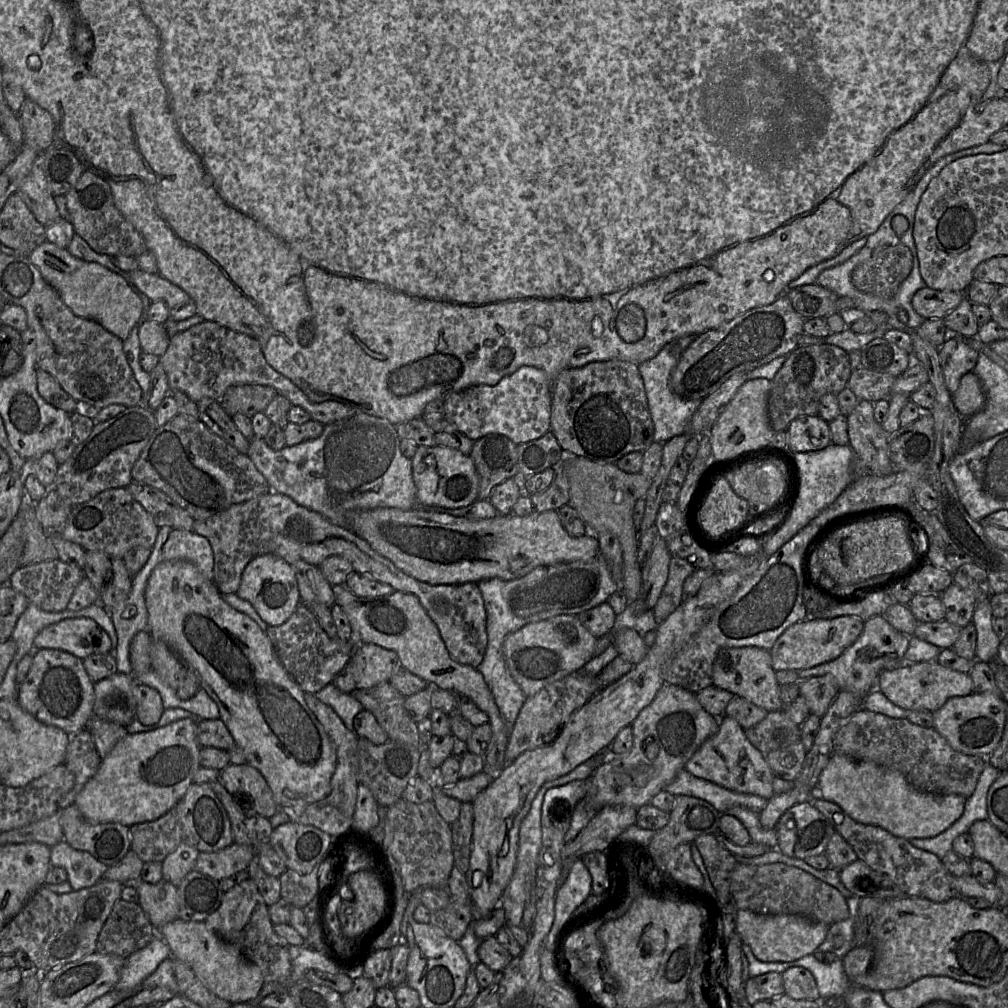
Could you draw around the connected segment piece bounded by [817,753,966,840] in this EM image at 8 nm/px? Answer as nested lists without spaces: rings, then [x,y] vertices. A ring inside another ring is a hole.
[[[838,753],[830,757],[819,775],[817,786],[820,797],[837,804],[856,822],[878,826],[906,840],[939,835],[961,817],[966,801],[966,798],[957,794],[921,792],[896,770]]]

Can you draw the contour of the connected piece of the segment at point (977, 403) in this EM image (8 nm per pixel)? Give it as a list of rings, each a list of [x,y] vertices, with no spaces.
[[[972,372],[965,374],[961,378],[958,389],[952,394],[952,401],[964,419],[981,411],[985,405],[986,397],[978,376]]]

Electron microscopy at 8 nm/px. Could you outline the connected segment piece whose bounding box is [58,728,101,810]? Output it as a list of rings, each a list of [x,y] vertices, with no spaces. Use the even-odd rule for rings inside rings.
[[[84,728],[69,736],[64,764],[74,775],[74,785],[59,801],[58,806],[61,810],[74,804],[77,794],[95,775],[100,762],[101,758],[88,729]]]

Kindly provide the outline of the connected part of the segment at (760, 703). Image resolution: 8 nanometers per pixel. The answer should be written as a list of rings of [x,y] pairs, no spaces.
[[[754,646],[720,649],[712,665],[713,685],[741,697],[768,713],[781,710],[785,705],[780,698],[780,685],[772,667],[770,651]]]

